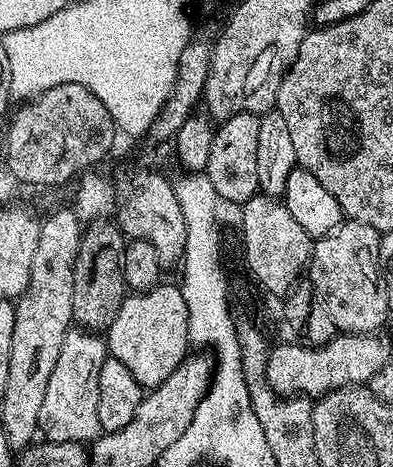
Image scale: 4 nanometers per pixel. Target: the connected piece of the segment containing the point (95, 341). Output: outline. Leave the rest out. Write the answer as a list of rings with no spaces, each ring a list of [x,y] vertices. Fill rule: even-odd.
[[[72,329],[64,337],[60,357],[56,357],[56,366],[52,368],[52,377],[48,377],[48,389],[44,389],[44,402],[40,405],[40,417],[38,418],[39,432],[49,442],[76,441],[86,445],[98,438],[102,431],[100,425],[100,365],[104,365],[107,357],[106,340],[101,334],[85,329]]]

